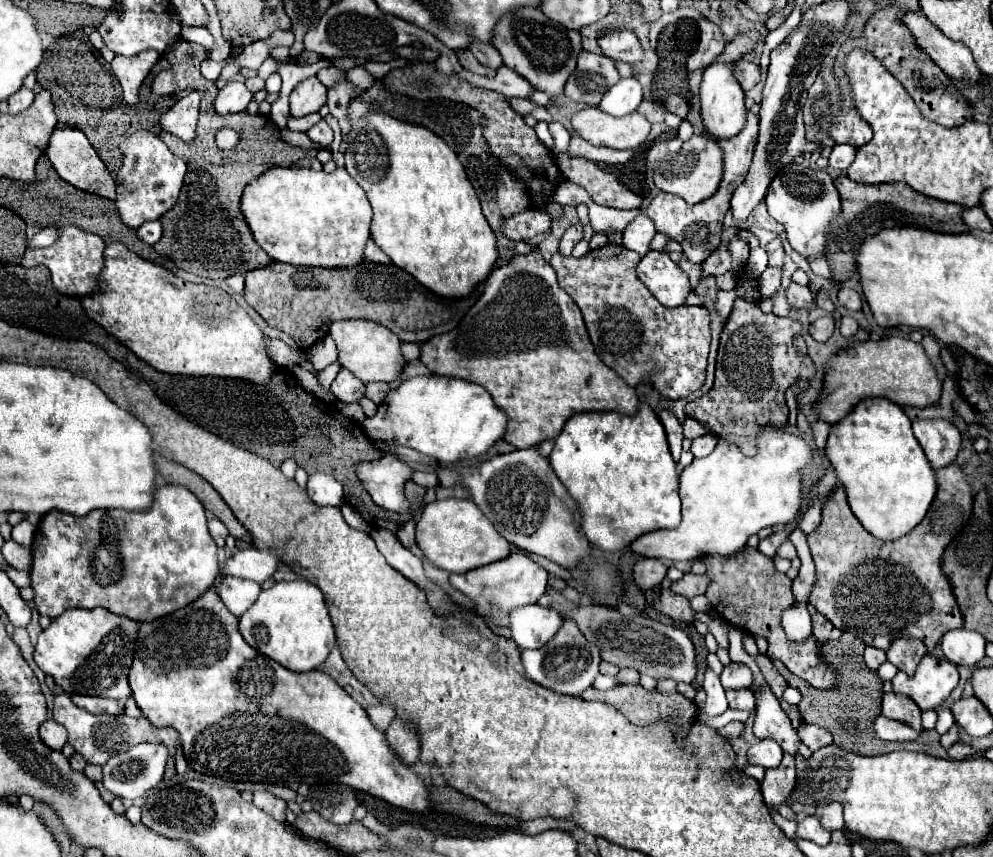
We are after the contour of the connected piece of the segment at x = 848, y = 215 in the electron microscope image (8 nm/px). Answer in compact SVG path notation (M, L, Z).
M838 176L834 178L834 186L840 194L840 214L836 220L830 224L828 230L828 240L826 240L826 262L830 264L832 270L832 282L840 284L844 278L850 274L856 274L856 250L860 244L868 238L878 234L882 228L894 228L894 226L922 226L934 232L944 232L944 234L960 234L968 232L970 228L964 224L960 218L962 206L958 204L946 204L942 200L928 198L924 194L918 194L912 190L908 184L902 182L892 182L892 184L860 184L850 180L848 176Z

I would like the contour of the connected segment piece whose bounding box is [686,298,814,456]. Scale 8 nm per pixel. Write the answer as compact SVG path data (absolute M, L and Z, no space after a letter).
M744 298L734 300L732 314L720 334L720 348L716 360L716 380L708 394L686 404L686 414L706 426L718 436L736 444L744 456L756 454L756 436L764 428L782 430L788 422L788 406L784 392L798 378L812 378L814 366L808 356L800 356L792 346L794 336L800 334L800 324L792 318L780 318L760 310L758 302Z

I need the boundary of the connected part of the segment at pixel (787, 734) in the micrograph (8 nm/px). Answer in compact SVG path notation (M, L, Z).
M768 686L764 688L764 692L760 694L760 698L756 702L754 716L756 716L754 718L754 734L758 738L772 738L780 744L784 754L796 756L800 738L798 738L796 730L792 728L790 718L780 708L780 702L776 700L776 696L770 692Z

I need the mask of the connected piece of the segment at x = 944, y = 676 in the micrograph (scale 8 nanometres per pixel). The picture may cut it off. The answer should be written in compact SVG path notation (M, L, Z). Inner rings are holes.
M926 654L914 674L908 678L904 672L898 672L892 678L892 686L896 694L908 696L916 702L916 706L926 710L936 710L950 696L950 692L958 684L958 670L946 658L936 658Z

